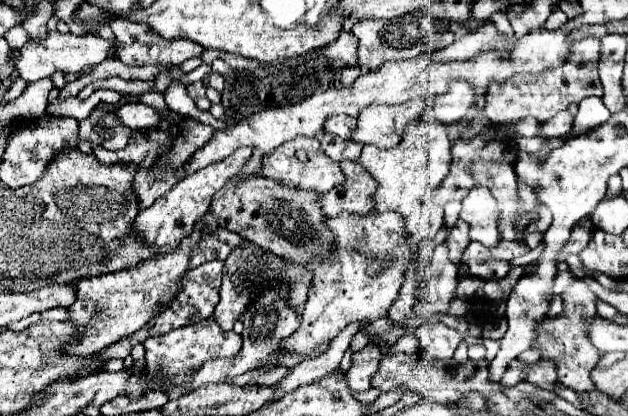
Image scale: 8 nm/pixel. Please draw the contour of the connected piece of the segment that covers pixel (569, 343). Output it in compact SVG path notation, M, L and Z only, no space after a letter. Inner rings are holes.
M578 280L562 294L562 298L564 298L566 310L556 320L552 318L544 320L540 324L540 336L532 344L542 348L542 358L550 358L556 362L560 384L574 388L576 392L602 394L598 392L596 384L590 380L590 370L602 356L602 352L588 338L588 326L596 314L596 294L582 280Z

